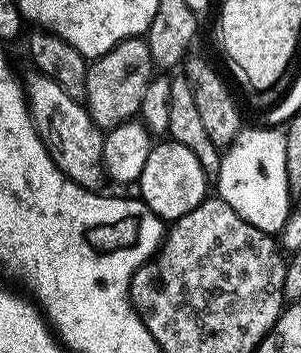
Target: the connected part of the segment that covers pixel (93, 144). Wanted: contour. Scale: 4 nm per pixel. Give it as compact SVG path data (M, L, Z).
M41 73L33 74L24 79L26 101L30 104L30 116L38 135L44 141L52 161L72 181L89 191L98 191L104 180L104 131L93 123L85 106L79 100L68 97L68 93L64 93L54 79Z

